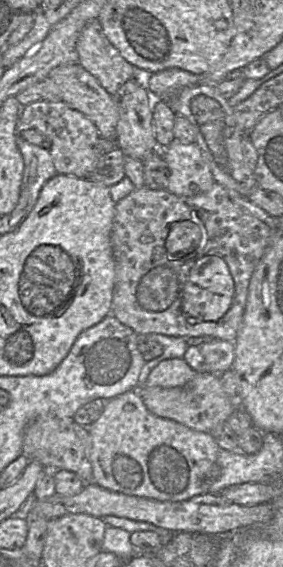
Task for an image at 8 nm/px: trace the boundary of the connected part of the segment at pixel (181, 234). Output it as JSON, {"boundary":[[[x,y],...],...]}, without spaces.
{"boundary":[[[186,220],[174,224],[165,243],[168,257],[178,260],[193,253],[201,239],[201,228],[196,223]]]}

